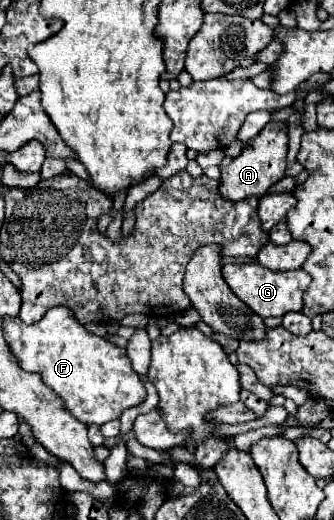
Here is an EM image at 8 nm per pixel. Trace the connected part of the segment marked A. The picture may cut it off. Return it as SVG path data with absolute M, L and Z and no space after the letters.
M268 122L264 130L252 140L250 148L242 150L226 168L222 168L222 178L218 192L226 200L242 200L248 196L264 196L270 186L284 178L286 172L286 152L288 152L288 128L284 122Z

